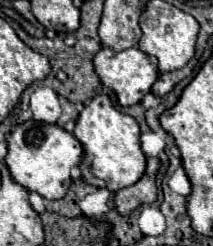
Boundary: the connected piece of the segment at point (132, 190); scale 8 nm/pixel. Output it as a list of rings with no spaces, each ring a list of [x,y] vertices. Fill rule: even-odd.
[[[156,157],[148,159],[148,167],[146,167],[144,177],[138,183],[124,187],[116,193],[114,201],[116,201],[116,211],[120,215],[130,215],[140,205],[148,205],[148,203],[156,201],[156,197],[158,197],[158,189],[156,189],[158,169],[160,169],[160,161]]]

